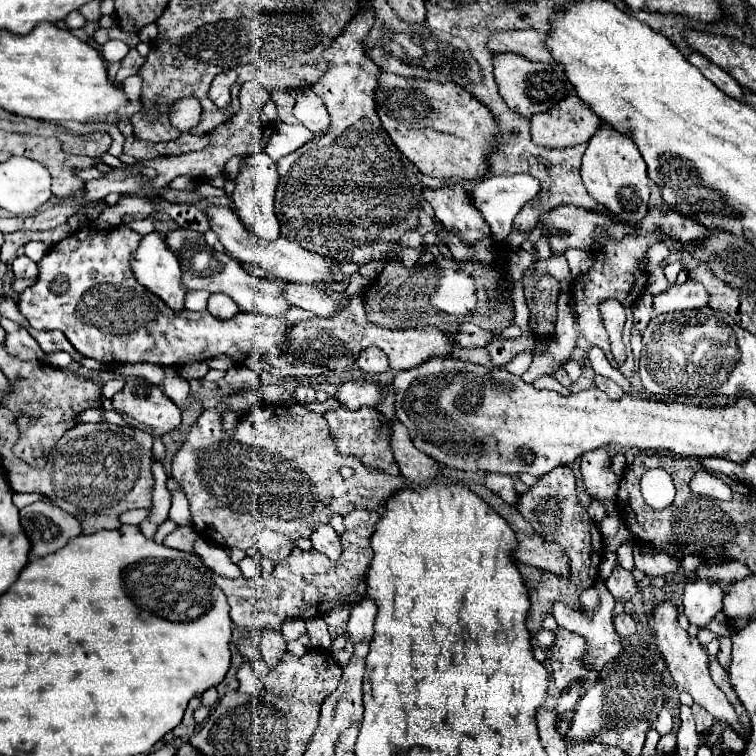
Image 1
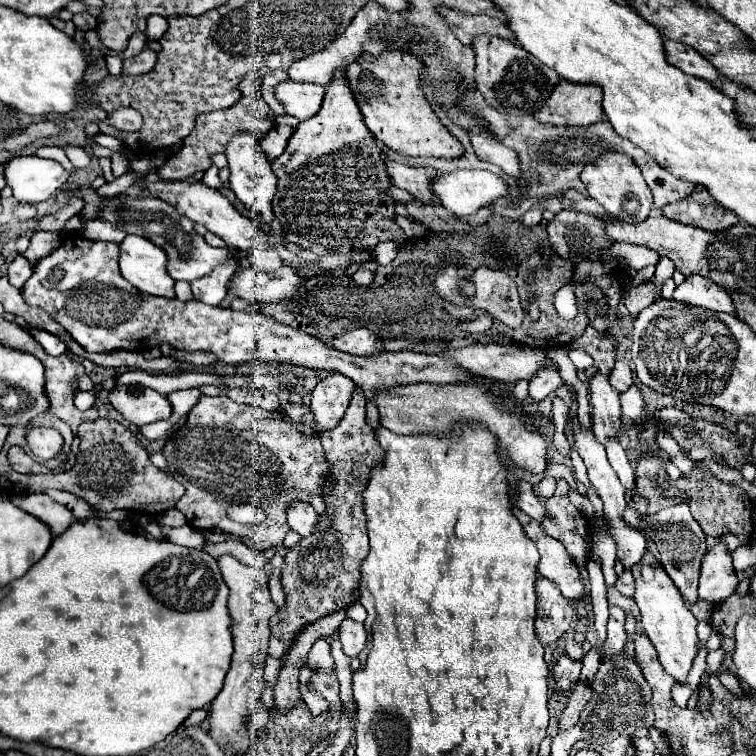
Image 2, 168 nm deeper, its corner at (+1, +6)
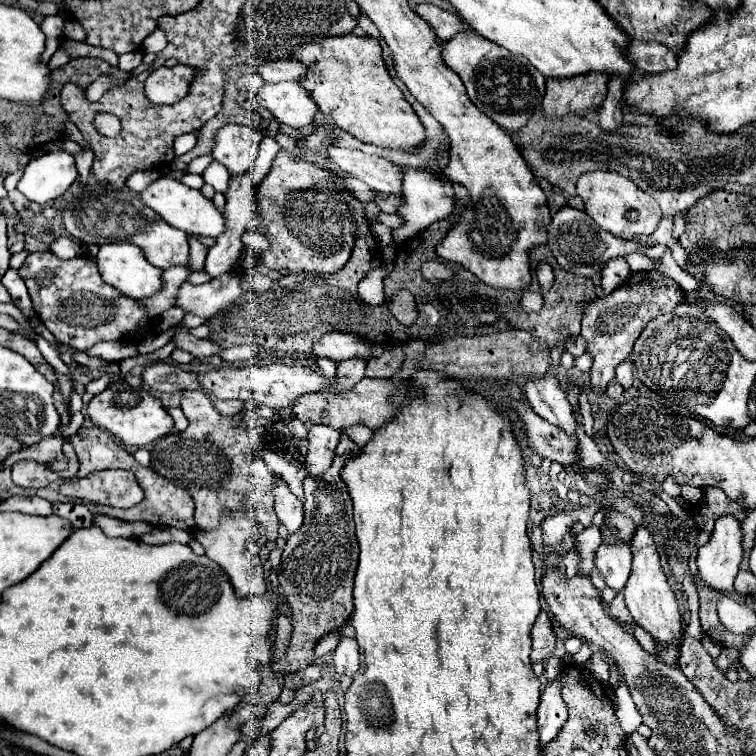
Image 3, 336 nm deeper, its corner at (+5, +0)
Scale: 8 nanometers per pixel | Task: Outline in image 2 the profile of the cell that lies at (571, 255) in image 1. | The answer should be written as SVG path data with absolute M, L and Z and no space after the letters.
M616 243L610 247L610 251L604 253L604 263L608 263L614 257L626 257L628 267L632 269L642 269L646 265L656 265L660 261L660 255L656 255L648 247L638 247L638 245L628 245L628 243Z

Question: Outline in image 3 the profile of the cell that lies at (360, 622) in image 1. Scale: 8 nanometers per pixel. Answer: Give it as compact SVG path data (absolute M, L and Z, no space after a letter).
M340 637L338 647L334 649L334 667L336 667L336 675L354 675L360 667L360 659L358 659L358 643L354 637Z

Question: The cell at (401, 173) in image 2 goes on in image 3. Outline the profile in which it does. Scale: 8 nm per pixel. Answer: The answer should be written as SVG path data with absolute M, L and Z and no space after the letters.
M330 147L328 157L348 175L358 177L370 189L380 193L394 193L402 195L402 179L406 167L400 167L380 155L368 155L362 151Z

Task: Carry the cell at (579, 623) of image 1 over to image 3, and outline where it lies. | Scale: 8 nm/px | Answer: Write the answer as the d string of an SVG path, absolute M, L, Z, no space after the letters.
M552 679L542 691L540 707L538 707L540 743L544 745L552 741L566 723L566 719L568 719L568 705L562 699L562 685L558 683L558 679Z

